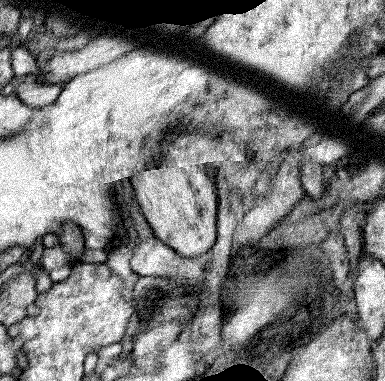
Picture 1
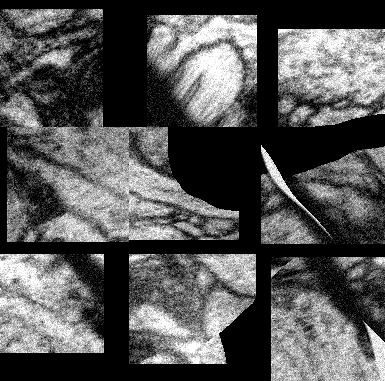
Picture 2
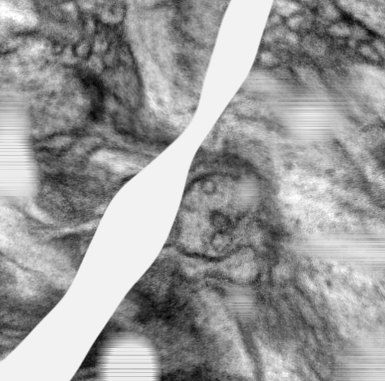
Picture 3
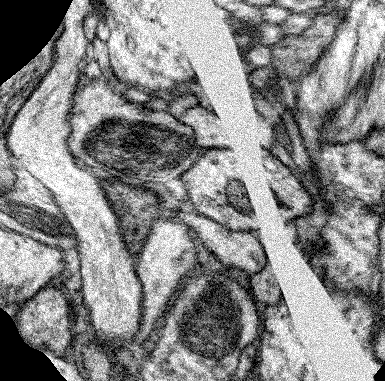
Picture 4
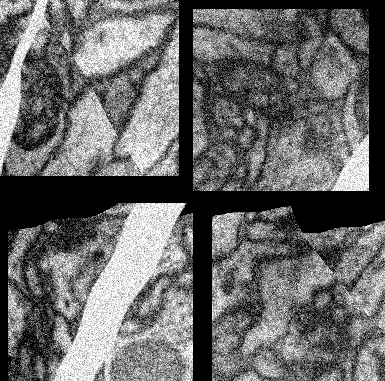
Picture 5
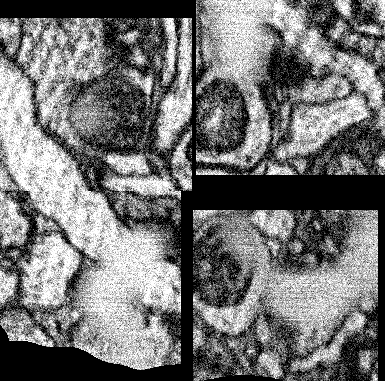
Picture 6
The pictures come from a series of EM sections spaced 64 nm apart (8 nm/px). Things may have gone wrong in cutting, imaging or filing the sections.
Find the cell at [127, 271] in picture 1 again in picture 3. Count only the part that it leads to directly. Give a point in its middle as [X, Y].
[59, 141]

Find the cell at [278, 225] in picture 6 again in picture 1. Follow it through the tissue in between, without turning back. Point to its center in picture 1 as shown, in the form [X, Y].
[152, 260]

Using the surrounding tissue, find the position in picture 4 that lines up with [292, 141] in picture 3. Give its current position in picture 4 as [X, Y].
[367, 190]

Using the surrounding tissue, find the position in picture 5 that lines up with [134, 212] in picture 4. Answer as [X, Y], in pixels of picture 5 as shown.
[117, 101]

